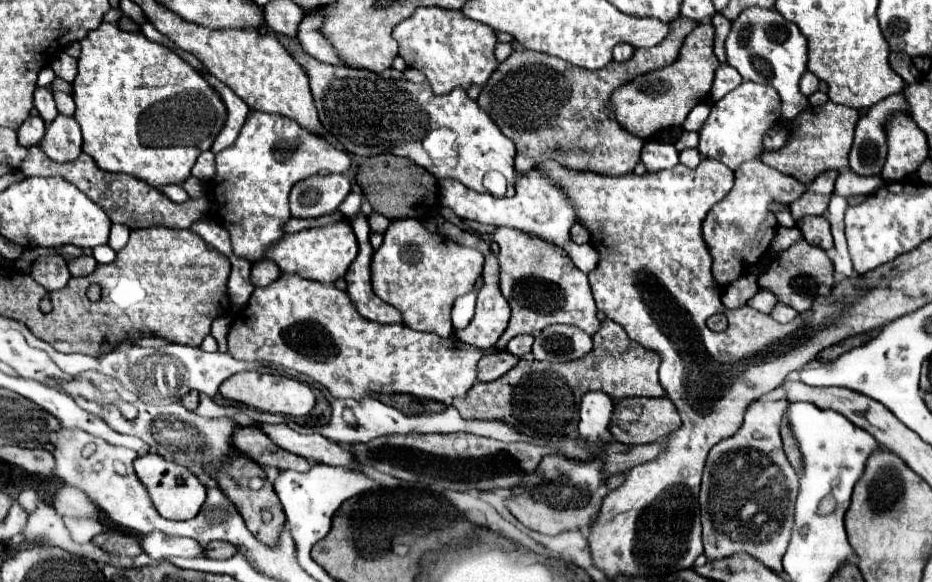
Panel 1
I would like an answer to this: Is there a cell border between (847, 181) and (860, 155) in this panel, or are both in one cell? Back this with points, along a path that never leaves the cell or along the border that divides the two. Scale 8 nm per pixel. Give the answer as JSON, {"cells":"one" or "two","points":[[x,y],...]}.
{"cells":"two","points":[[848,168],[850,170],[853,170],[856,174],[859,174],[860,176],[868,177],[881,175]]}

